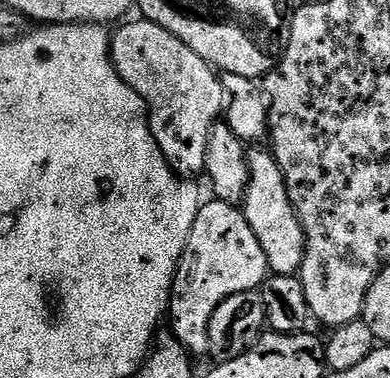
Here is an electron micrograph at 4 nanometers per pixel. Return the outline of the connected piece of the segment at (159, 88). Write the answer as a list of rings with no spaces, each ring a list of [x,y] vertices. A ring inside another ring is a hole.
[[[126,21],[112,31],[109,55],[113,58],[113,66],[117,75],[145,101],[149,127],[169,167],[183,179],[200,179],[205,174],[208,137],[211,136],[212,126],[222,117],[227,105],[227,95],[221,87],[221,78],[218,71],[202,60],[194,50],[187,48],[183,40],[171,36],[171,32],[167,32],[159,24],[136,21]]]

